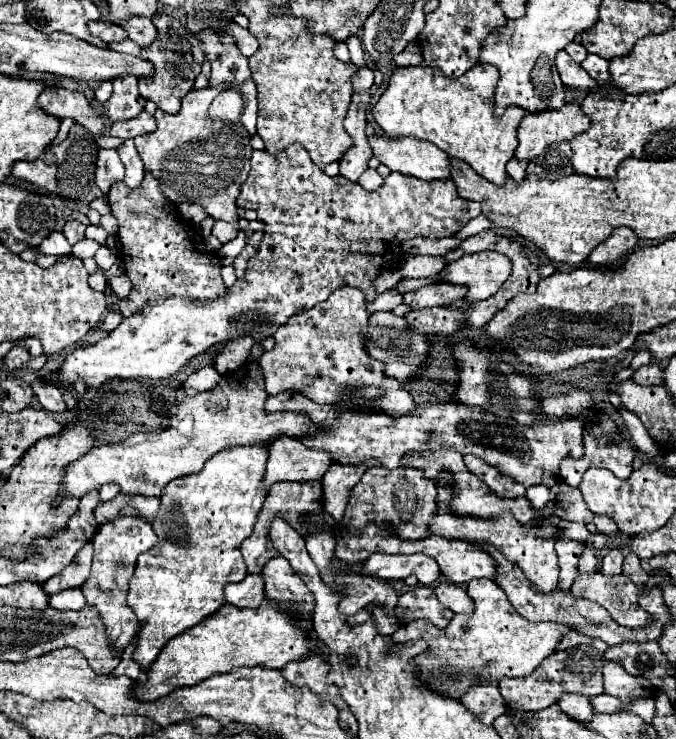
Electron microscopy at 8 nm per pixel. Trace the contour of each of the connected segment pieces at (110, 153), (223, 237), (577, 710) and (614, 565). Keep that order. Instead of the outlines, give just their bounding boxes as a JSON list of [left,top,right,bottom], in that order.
[[95,148,125,196],[213,222,237,244],[557,692,595,722],[601,548,623,574]]

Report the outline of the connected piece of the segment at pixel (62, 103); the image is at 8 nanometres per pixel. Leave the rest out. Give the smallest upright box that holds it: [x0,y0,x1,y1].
[39,86,105,136]

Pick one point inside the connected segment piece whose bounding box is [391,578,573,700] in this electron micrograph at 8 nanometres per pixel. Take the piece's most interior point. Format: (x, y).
(494, 642)

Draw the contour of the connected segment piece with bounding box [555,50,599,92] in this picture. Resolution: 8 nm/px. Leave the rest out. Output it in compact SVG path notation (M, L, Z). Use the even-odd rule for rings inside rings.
M565 50L557 52L555 64L557 64L557 72L565 86L577 88L577 90L587 90L587 92L599 90L599 84L577 62L573 62L573 58Z

